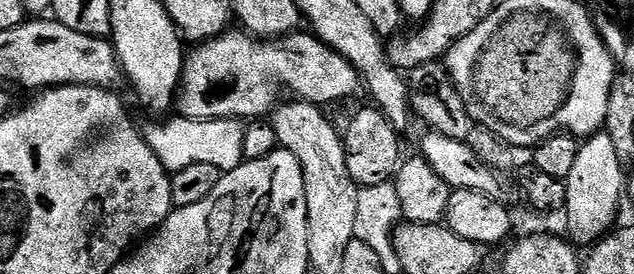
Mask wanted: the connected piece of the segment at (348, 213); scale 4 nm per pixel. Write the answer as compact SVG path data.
M302 101L287 102L291 103L276 106L269 119L270 126L275 128L276 140L286 150L294 151L299 156L305 177L307 213L314 234L324 235L333 246L343 249L356 238L354 223L357 221L360 190L347 168L344 140L323 116L322 106Z

